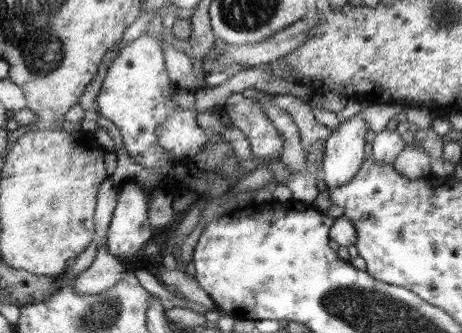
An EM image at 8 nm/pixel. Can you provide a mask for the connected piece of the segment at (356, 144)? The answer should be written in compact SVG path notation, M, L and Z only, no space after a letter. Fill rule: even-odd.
M356 114L332 132L324 141L324 158L321 172L330 188L348 183L360 171L365 155L366 133L370 126Z

